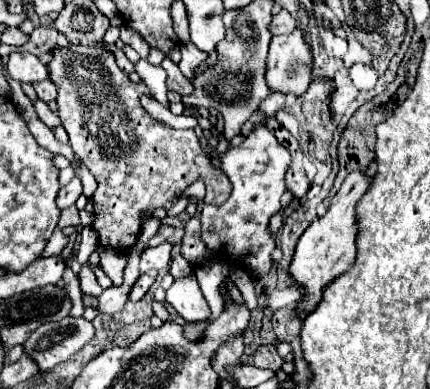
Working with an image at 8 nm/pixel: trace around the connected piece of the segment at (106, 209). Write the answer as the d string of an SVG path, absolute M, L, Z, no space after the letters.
M83 46L77 48L55 48L51 50L51 62L47 64L49 80L59 88L57 104L59 104L59 118L63 128L69 134L71 148L75 156L87 166L87 170L97 180L97 192L93 194L93 208L95 208L95 222L93 228L99 234L101 246L111 246L119 250L127 250L131 244L137 242L141 230L141 212L153 212L163 208L175 192L189 188L193 182L203 180L207 186L205 204L221 206L231 192L229 178L213 168L211 160L201 152L199 140L195 130L175 130L163 122L153 120L139 102L141 94L149 94L145 84L135 84L131 78L119 70L115 56L105 46Z

